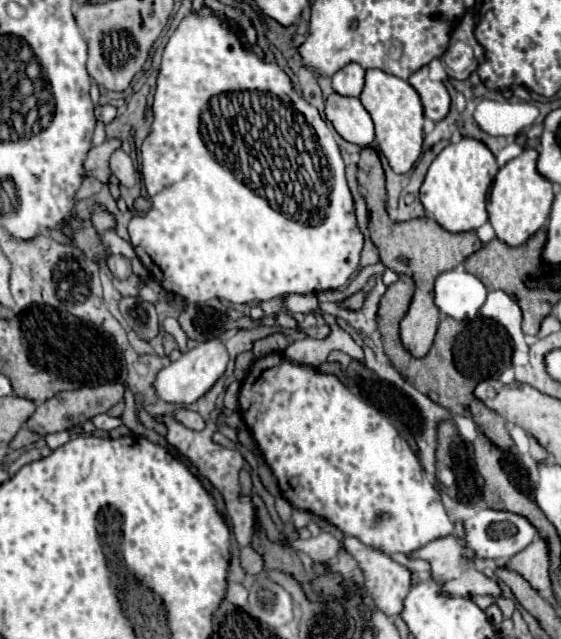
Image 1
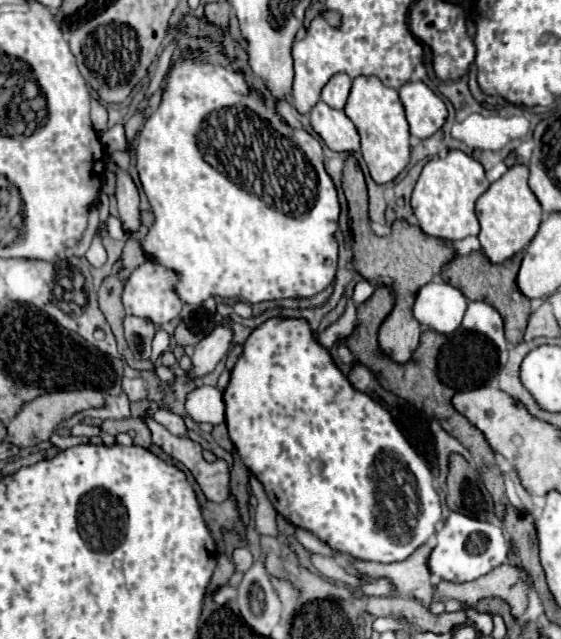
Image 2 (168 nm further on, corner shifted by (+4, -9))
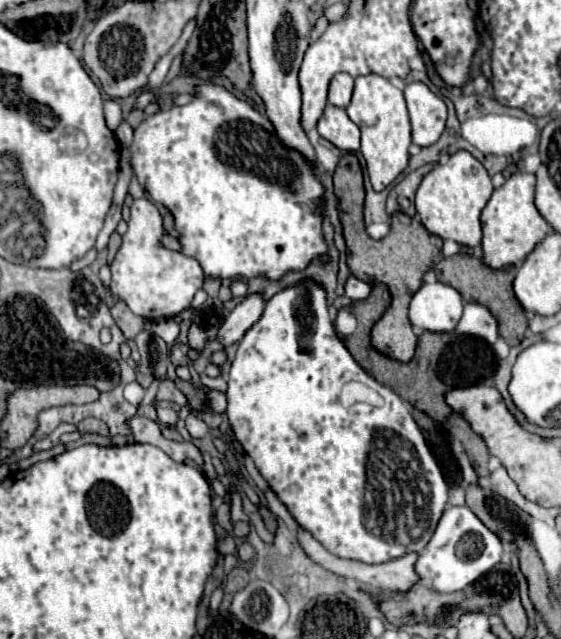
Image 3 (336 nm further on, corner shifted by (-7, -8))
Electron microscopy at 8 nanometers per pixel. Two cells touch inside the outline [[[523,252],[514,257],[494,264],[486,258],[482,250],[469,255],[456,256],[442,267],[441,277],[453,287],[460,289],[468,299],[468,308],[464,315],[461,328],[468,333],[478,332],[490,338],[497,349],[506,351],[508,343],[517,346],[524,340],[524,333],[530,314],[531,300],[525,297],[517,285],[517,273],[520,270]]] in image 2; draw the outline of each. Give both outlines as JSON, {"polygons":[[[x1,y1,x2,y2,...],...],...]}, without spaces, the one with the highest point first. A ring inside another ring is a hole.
{"polygons":[[[482,250,469,253,469,255,456,256,442,267,441,277,453,287,460,289,469,301,487,301,489,305,495,307,504,319,504,332,508,343,517,346,524,340,524,333,530,314,532,313,531,300,525,297,517,285,517,273,520,270,523,252,514,257,494,264,486,258]],[[469,301,461,328,468,333,478,332,485,335,497,345,497,349,502,351,508,349,504,319,487,301]]]}

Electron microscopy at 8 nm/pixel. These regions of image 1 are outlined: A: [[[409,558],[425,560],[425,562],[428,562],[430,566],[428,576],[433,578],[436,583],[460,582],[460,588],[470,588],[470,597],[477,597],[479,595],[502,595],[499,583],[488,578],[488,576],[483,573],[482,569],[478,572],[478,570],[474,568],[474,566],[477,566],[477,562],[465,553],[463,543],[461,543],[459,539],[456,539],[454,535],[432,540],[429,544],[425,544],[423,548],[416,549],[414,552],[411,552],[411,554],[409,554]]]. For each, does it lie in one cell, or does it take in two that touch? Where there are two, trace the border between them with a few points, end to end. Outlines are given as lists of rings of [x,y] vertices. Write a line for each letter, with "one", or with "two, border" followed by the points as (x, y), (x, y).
A: one

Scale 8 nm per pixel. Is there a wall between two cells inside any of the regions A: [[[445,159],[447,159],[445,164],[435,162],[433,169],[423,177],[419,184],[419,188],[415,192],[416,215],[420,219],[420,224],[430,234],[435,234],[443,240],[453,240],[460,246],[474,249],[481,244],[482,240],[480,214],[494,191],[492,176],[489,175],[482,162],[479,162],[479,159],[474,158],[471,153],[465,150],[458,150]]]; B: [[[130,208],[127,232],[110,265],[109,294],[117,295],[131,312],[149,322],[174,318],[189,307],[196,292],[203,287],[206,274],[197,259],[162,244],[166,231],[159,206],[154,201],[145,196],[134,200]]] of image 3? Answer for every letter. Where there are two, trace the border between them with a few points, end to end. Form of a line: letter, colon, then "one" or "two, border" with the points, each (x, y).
A: one
B: one

